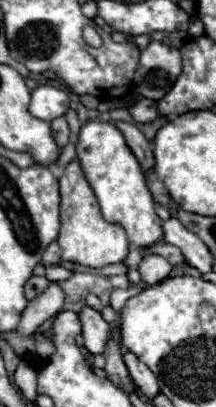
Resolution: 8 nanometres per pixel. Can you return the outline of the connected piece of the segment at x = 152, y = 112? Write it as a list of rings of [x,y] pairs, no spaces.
[[[141,98],[137,104],[133,104],[129,108],[129,112],[131,112],[135,122],[151,122],[151,120],[161,116],[157,112],[157,102],[155,100],[147,100],[147,98]]]

